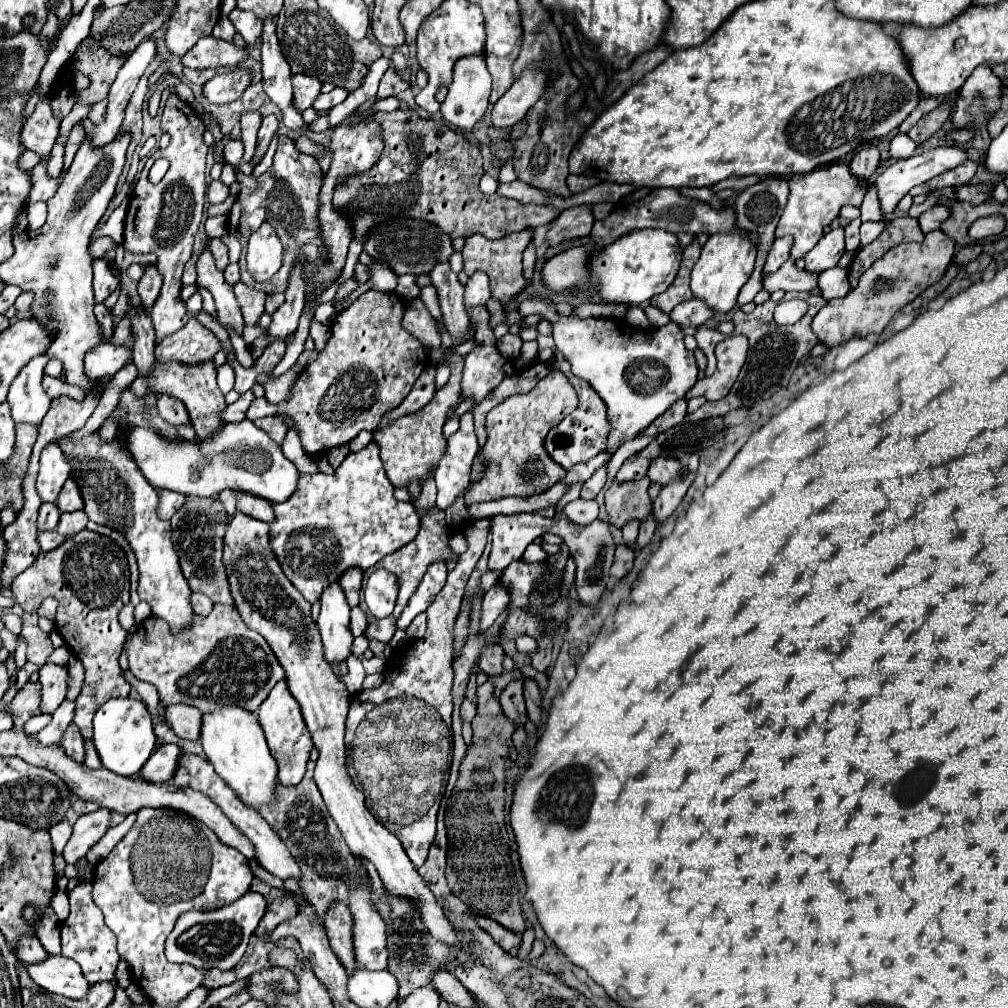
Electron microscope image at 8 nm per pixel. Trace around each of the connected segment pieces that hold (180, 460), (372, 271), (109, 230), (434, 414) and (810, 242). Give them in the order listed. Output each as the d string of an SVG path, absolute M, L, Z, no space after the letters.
M112 416L98 428L98 434L106 444L124 444L140 472L154 488L168 488L194 496L212 496L224 488L230 488L256 494L270 502L282 502L292 496L300 478L298 468L282 454L282 448L250 420L226 424L220 434L200 446L186 440L170 442L154 428L124 426Z
M368 264L368 284L372 290L380 290L380 292L394 292L396 288L396 274L388 268L388 264Z
M129 197L123 200L121 205L114 210L104 226L98 231L98 235L96 235L96 230L94 231L95 239L100 238L100 236L110 236L116 244L121 244L123 242L124 220L128 210L129 201Z
M458 354L450 356L450 364L454 366L452 376L450 376L448 384L436 392L434 400L428 406L424 406L420 412L414 412L412 416L404 416L400 420L384 426L382 430L374 432L374 440L380 444L380 456L382 456L386 474L396 488L408 488L412 484L412 480L420 480L418 484L422 486L430 478L430 474L436 470L438 462L444 458L446 438L442 436L442 416L448 414L448 410L456 404L462 362L464 362L462 356L458 356Z
M840 162L824 166L824 168L816 168L814 172L808 172L808 174L790 176L788 186L790 186L790 196L788 196L784 214L778 222L776 234L792 234L794 236L794 246L790 252L794 262L798 258L804 258L808 254L808 250L812 246L816 246L816 242L822 236L824 226L828 226L834 218L838 218L838 212L842 206L846 206L846 204L860 206L864 192L866 192L864 180L858 182L858 178L852 176L846 170L846 166Z

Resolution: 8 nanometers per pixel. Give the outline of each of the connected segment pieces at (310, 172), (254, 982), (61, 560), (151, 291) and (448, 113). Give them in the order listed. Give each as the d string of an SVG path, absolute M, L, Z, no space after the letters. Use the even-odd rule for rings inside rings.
M280 136L278 148L274 154L274 164L262 176L258 176L258 178L246 176L238 168L234 168L234 170L236 170L238 184L242 188L240 188L234 208L228 214L228 232L232 232L242 242L240 280L246 286L262 290L266 294L284 292L284 288L288 286L288 272L292 268L292 260L296 258L296 252L322 252L322 256L324 256L324 248L320 248L320 238L316 232L318 230L316 212L318 212L318 192L322 186L322 170L320 170L316 158L298 152L296 142L288 136ZM264 222L274 226L274 230L284 246L284 260L282 260L282 268L268 282L258 284L250 278L245 259L249 237Z
M268 968L258 970L248 980L248 992L262 1000L266 1006L272 1006L278 998L278 994L294 996L298 992L298 978L288 968Z
M82 530L76 536L70 536L60 544L58 548L50 552L40 552L32 566L28 566L22 574L18 574L10 586L10 592L14 600L22 606L24 612L36 612L44 598L54 596L58 600L58 612L56 612L56 628L66 640L68 648L74 652L74 656L84 664L86 668L86 680L82 686L80 696L76 698L76 712L74 712L74 724L80 728L82 736L86 740L92 740L92 718L98 712L98 708L116 696L128 696L130 684L124 680L124 672L118 664L126 630L118 622L120 610L130 602L130 570L128 570L128 558L126 552L108 536Z
M148 264L144 268L144 276L140 278L138 282L138 294L140 294L140 300L144 302L144 306L152 306L158 292L160 292L160 284L162 284L162 276L156 272L156 266Z
M466 56L464 60L458 60L456 68L454 68L454 80L448 86L448 96L440 108L444 120L456 128L470 130L486 112L488 96L490 96L490 84L492 84L492 78L486 70L484 56Z

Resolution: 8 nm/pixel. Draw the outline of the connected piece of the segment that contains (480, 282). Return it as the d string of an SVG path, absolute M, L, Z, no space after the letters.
M474 272L470 276L468 284L464 286L464 306L484 306L486 300L490 298L490 288L488 288L488 276L484 272Z

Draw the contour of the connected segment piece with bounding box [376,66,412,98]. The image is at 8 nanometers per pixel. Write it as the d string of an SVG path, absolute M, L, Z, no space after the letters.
M390 66L386 70L386 74L380 80L380 88L378 88L378 98L390 98L390 96L398 96L400 92L410 89L412 86L409 82L402 80L402 76Z

